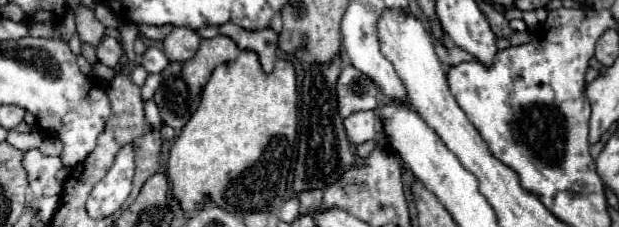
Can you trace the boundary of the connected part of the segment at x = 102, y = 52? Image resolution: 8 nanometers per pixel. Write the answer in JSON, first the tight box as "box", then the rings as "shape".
{"box":[95,36,123,66],"shape":[[[105,36],[105,38],[97,44],[95,54],[97,54],[97,60],[99,60],[99,62],[103,62],[103,64],[107,64],[107,66],[117,66],[119,58],[123,56],[123,50],[121,50],[117,38]]]}

